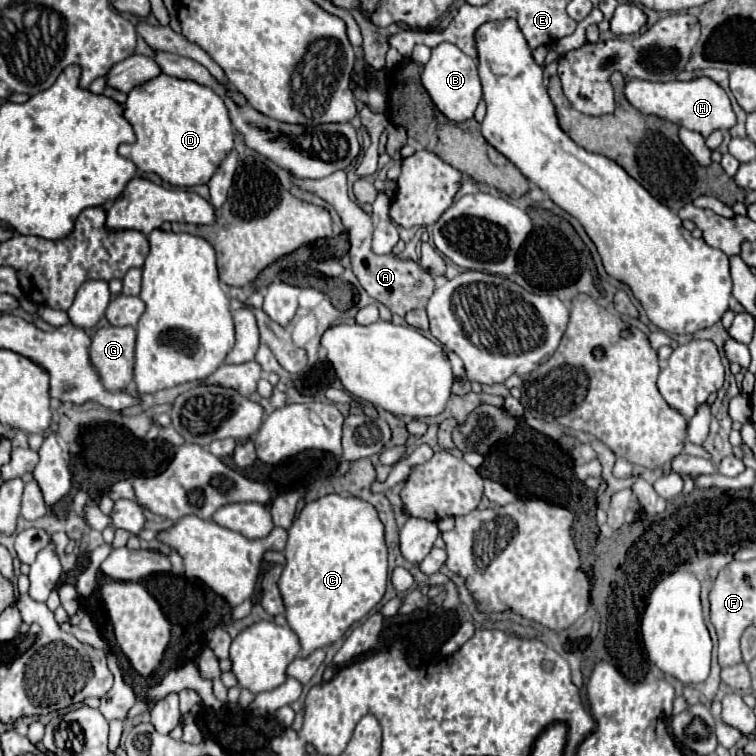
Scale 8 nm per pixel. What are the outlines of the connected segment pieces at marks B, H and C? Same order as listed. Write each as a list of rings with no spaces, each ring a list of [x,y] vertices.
[[[440,43],[432,49],[432,57],[422,73],[422,85],[428,91],[434,105],[440,109],[440,113],[456,123],[472,119],[478,103],[482,101],[482,87],[476,73],[476,61],[452,43]]]
[[[696,77],[690,81],[644,81],[644,79],[630,79],[624,87],[626,99],[646,115],[658,115],[662,119],[674,121],[680,127],[690,131],[702,133],[708,137],[714,129],[730,129],[736,125],[736,115],[732,111],[730,99],[726,91],[708,77]]]
[[[338,493],[324,495],[304,505],[300,515],[288,529],[288,543],[284,549],[286,567],[278,587],[286,605],[286,619],[290,629],[300,639],[300,655],[310,655],[318,647],[328,647],[338,641],[356,621],[368,615],[384,597],[388,583],[388,547],[384,541],[384,523],[372,503],[358,497],[344,497]]]

